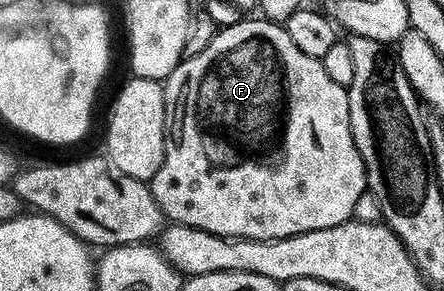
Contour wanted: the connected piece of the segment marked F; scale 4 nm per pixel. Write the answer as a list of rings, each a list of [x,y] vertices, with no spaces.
[[[254,17],[239,18],[236,25],[215,30],[210,43],[204,44],[195,55],[187,54],[164,80],[162,96],[166,110],[166,152],[160,169],[149,180],[150,192],[156,197],[163,216],[171,224],[200,229],[204,233],[216,233],[229,239],[283,239],[345,223],[353,216],[356,201],[360,201],[360,197],[368,191],[366,166],[356,149],[350,128],[347,88],[328,77],[321,59],[300,53],[296,41],[288,37],[281,22],[265,17],[250,18]]]

